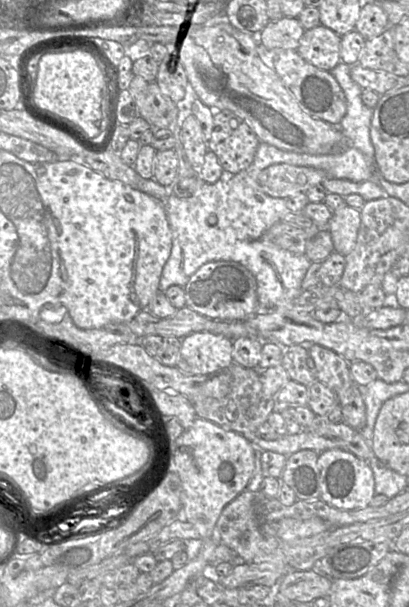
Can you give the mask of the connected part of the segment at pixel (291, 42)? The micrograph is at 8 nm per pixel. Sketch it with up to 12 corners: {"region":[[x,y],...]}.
{"region":[[298,18],[270,21],[257,37],[265,49],[297,50]]}

